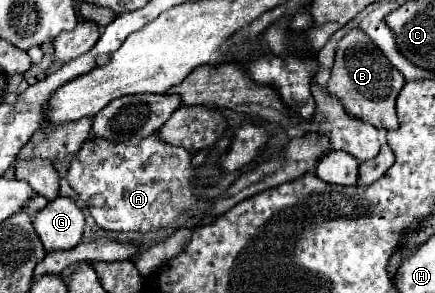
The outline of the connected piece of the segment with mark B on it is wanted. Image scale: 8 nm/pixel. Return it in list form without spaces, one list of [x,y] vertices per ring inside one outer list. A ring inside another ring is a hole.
[[[354,28],[338,44],[330,82],[328,82],[328,92],[342,102],[348,116],[368,122],[376,128],[396,130],[398,118],[394,106],[404,82],[406,82],[404,76],[400,76],[400,72],[396,72],[396,68],[388,64],[386,56],[370,42],[370,38],[358,28]]]

